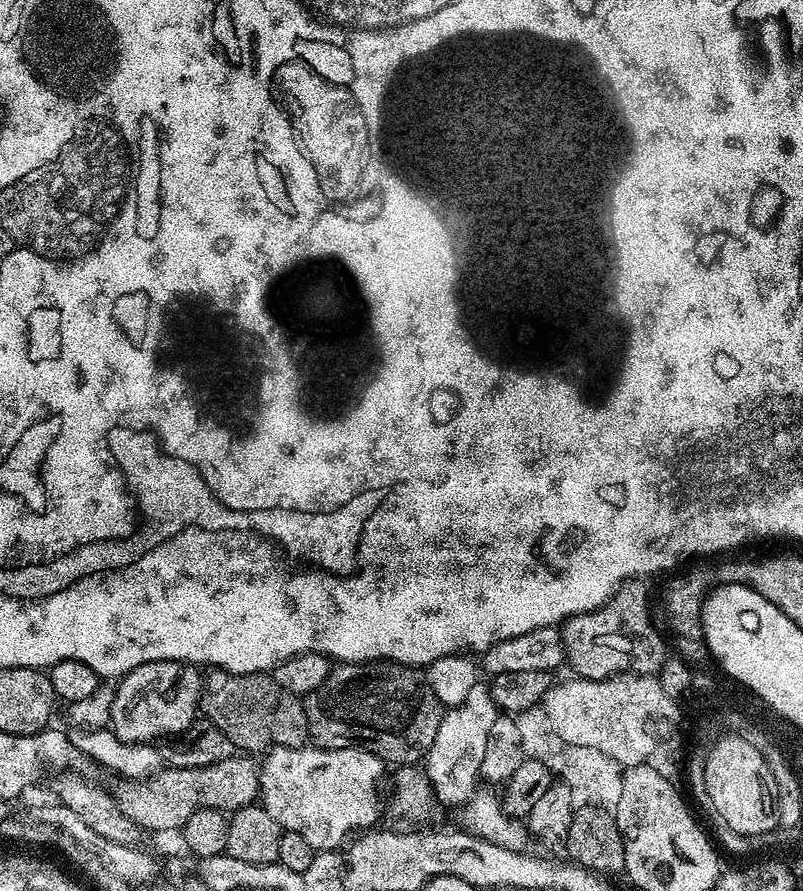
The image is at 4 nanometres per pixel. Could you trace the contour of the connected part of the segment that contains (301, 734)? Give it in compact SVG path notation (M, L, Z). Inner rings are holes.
M209 671L202 680L200 707L203 715L208 715L207 723L211 727L222 730L233 746L248 754L264 754L269 748L303 748L310 740L303 699L293 696L290 690L282 690L282 686L278 686L278 682L268 674L243 676L233 672Z

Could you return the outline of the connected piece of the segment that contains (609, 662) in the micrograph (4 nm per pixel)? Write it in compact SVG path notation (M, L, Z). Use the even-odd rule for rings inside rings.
M643 579L628 580L620 585L610 599L592 612L583 612L564 621L559 629L560 641L564 643L567 667L572 667L577 677L582 680L608 680L612 676L635 674L651 676L659 673L664 665L664 640L658 629L652 625L652 616L648 613L648 588Z

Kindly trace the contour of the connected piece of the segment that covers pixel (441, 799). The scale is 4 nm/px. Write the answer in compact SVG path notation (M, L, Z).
M477 682L474 690L466 694L466 702L457 708L449 708L438 726L434 746L430 746L422 761L423 771L428 777L435 803L445 804L448 808L459 809L477 795L476 780L481 779L480 767L486 750L486 737L494 726L498 709L487 683Z

